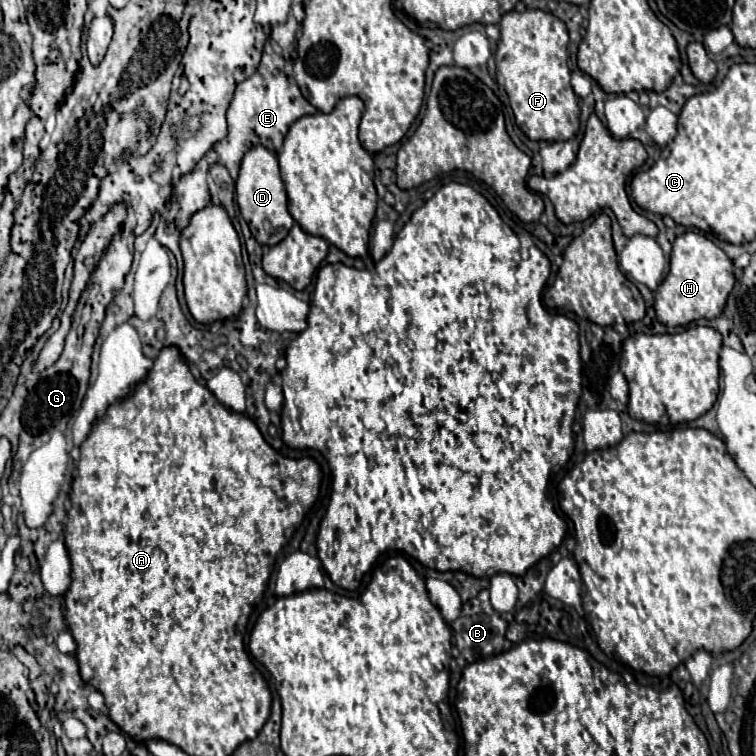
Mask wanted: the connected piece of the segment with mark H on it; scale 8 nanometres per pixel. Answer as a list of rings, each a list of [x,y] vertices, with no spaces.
[[[686,232],[672,244],[670,272],[654,292],[656,318],[670,328],[686,326],[700,318],[716,318],[722,314],[728,294],[734,288],[734,266],[732,260],[704,234]]]

